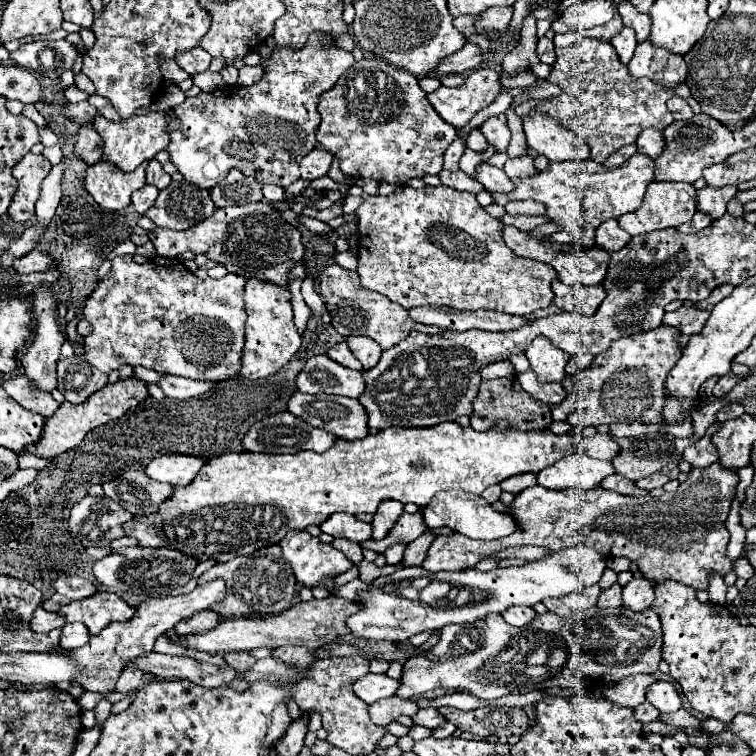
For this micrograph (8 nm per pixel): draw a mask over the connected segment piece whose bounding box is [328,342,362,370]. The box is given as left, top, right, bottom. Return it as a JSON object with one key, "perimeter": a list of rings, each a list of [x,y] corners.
{"perimeter":[[[340,342],[340,344],[334,344],[330,350],[328,350],[328,356],[332,360],[336,360],[338,364],[346,366],[346,368],[352,368],[352,370],[362,370],[362,364],[356,360],[356,356],[350,352],[350,348],[346,346],[346,342]]]}

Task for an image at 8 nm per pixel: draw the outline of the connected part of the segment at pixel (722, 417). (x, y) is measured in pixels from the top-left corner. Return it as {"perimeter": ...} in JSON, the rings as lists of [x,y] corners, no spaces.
{"perimeter":[[[730,404],[724,410],[720,410],[720,414],[716,414],[718,422],[726,422],[726,420],[734,420],[740,418],[744,414],[744,406],[742,404]]]}

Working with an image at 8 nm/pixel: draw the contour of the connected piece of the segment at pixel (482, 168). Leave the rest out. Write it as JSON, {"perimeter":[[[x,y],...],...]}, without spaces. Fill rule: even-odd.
{"perimeter":[[[486,160],[480,162],[476,166],[476,180],[486,188],[486,190],[492,190],[492,192],[510,192],[514,188],[512,180],[506,178],[504,170],[488,164]]]}

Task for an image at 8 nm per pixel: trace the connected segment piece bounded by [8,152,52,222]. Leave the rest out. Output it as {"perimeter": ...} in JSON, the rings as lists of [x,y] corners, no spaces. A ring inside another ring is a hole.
{"perimeter":[[[26,154],[14,168],[12,174],[18,180],[18,192],[14,194],[14,200],[8,208],[12,220],[26,222],[34,216],[34,204],[40,194],[40,184],[48,176],[52,164],[40,154]]]}

